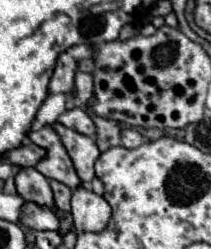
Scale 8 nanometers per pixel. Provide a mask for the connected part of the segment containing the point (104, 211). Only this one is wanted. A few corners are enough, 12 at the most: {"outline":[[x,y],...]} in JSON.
{"outline":[[79,185],[71,195],[77,233],[99,233],[111,207],[101,195]]}

